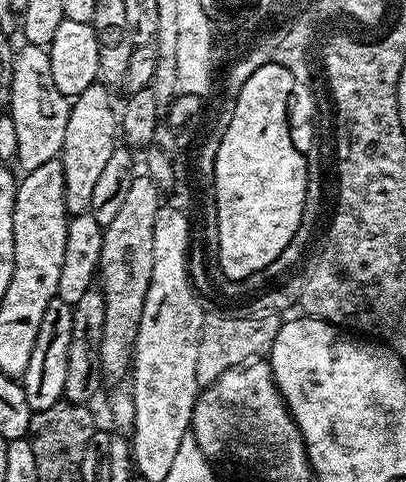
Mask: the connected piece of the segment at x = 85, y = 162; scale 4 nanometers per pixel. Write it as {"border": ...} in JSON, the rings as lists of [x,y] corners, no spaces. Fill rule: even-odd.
{"border":[[[94,83],[69,106],[67,132],[63,134],[59,160],[63,163],[65,209],[70,217],[89,212],[103,166],[111,159],[111,151],[119,145],[119,113],[116,108],[113,110],[113,97],[108,92],[112,93],[104,84]]]}

